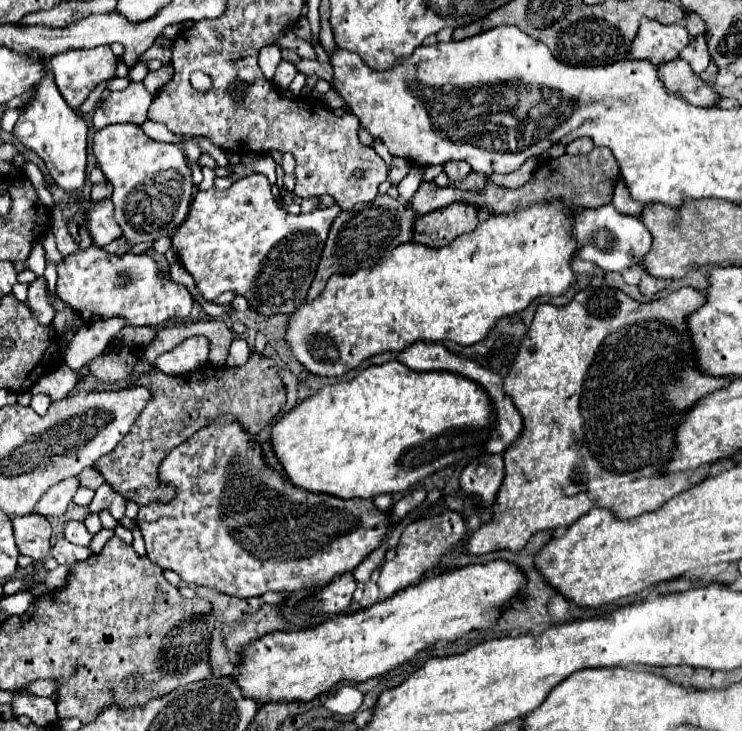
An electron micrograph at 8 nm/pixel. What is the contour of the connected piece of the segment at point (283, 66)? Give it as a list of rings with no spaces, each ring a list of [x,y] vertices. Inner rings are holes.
[[[282,60],[280,64],[278,64],[278,68],[276,68],[276,76],[274,76],[274,84],[276,86],[280,86],[280,88],[286,88],[292,80],[294,80],[294,76],[296,76],[296,66],[292,64],[292,62],[286,62],[286,60]]]

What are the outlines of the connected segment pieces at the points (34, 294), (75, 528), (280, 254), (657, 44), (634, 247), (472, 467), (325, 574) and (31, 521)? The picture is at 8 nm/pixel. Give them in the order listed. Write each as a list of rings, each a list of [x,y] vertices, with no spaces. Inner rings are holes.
[[[36,278],[32,284],[30,284],[30,288],[28,288],[28,300],[26,300],[26,304],[30,306],[30,310],[32,310],[32,316],[40,322],[40,324],[50,324],[52,322],[52,316],[54,316],[54,310],[48,306],[48,302],[46,302],[46,296],[44,296],[44,284],[42,284],[44,280],[42,278]]]
[[[66,520],[64,522],[64,538],[72,544],[78,544],[78,546],[88,546],[90,544],[90,538],[92,534],[86,530],[86,526],[82,522],[76,522],[76,520]]]
[[[250,174],[226,190],[199,190],[190,206],[188,218],[172,236],[172,246],[178,250],[176,254],[184,268],[196,278],[206,300],[214,300],[222,292],[234,290],[238,296],[246,296],[264,316],[292,314],[308,294],[328,230],[340,212],[342,208],[334,204],[330,208],[316,208],[308,214],[286,214],[274,204],[268,178],[264,174]]]
[[[644,18],[640,22],[640,30],[632,42],[630,58],[634,60],[650,60],[654,66],[666,64],[678,58],[680,50],[688,44],[688,32],[680,24],[664,26],[656,20]]]
[[[612,204],[578,212],[574,234],[580,244],[578,258],[590,260],[606,272],[622,272],[626,268],[642,264],[642,258],[652,248],[652,236],[648,232],[648,228],[642,224],[642,220],[620,214]]]
[[[480,454],[462,470],[460,486],[466,494],[478,496],[484,502],[484,506],[490,506],[496,500],[502,480],[504,480],[502,456]]]
[[[228,416],[216,418],[174,448],[160,462],[158,482],[160,488],[176,488],[176,496],[166,504],[152,502],[138,510],[136,524],[144,536],[148,558],[164,570],[174,570],[190,586],[202,584],[238,598],[326,586],[336,576],[352,572],[402,522],[394,522],[392,512],[380,512],[372,500],[344,500],[300,490],[284,472],[264,462],[258,438]]]
[[[42,514],[20,516],[12,520],[14,538],[20,554],[30,556],[34,560],[46,560],[50,554],[50,522]]]

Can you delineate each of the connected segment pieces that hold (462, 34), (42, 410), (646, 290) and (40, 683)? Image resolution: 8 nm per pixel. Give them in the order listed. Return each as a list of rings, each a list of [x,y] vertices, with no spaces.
[[[476,20],[476,22],[468,24],[468,26],[456,28],[454,34],[452,34],[452,38],[454,38],[454,40],[464,40],[464,38],[476,36],[476,34],[480,34],[480,32],[484,32],[484,22],[482,22],[482,20]]]
[[[36,394],[36,396],[32,396],[32,402],[30,402],[30,408],[32,408],[32,410],[34,410],[36,414],[44,416],[50,404],[52,404],[50,396],[46,396],[46,394]]]
[[[642,274],[642,280],[640,280],[640,292],[642,292],[644,296],[652,296],[652,294],[664,290],[664,288],[666,288],[666,282],[664,282],[664,280],[654,278],[654,276],[650,276],[650,274]]]
[[[36,680],[26,690],[28,692],[32,690],[32,694],[38,694],[38,696],[52,696],[56,692],[56,684],[50,680]]]

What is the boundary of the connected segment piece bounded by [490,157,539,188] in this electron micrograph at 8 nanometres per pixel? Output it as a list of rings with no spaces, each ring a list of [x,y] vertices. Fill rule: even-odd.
[[[532,157],[527,159],[516,172],[510,172],[510,174],[492,174],[490,180],[492,180],[492,184],[496,184],[500,188],[518,188],[518,186],[522,186],[530,180],[538,165],[538,157]]]

